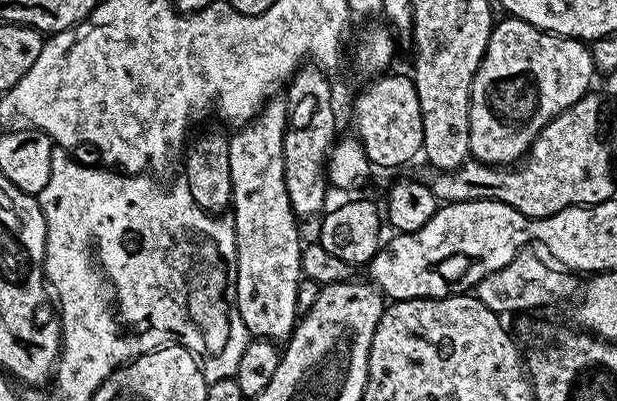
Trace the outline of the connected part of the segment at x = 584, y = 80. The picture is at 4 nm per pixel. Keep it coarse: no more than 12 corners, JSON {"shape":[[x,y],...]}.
{"shape":[[512,16],[469,101],[470,155],[523,159],[589,93],[594,51]]}

